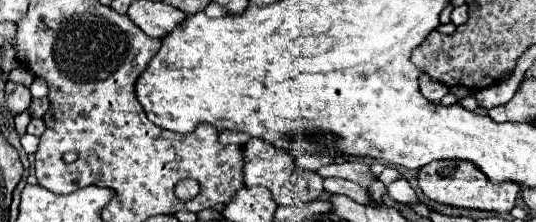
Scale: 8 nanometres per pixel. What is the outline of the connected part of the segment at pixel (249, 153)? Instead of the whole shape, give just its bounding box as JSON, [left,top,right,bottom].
[243,138,323,206]

